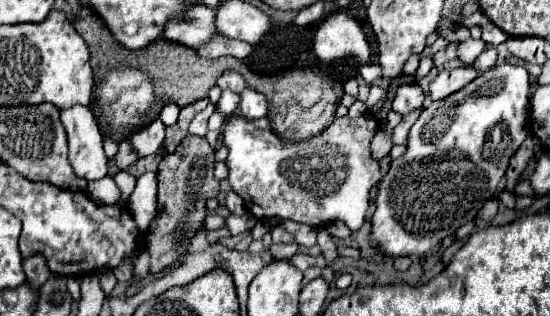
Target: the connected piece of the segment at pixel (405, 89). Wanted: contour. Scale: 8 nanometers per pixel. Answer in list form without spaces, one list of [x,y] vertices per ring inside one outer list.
[[[402,84],[398,86],[398,92],[392,102],[392,110],[398,114],[408,114],[414,108],[420,108],[424,102],[422,88],[418,84]]]

